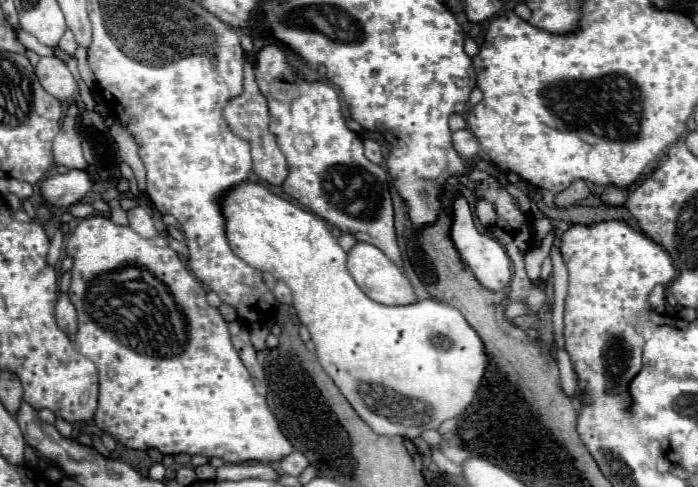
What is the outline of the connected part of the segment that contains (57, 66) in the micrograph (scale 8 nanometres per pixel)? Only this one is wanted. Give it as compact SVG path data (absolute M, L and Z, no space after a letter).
M58 56L40 58L40 62L36 66L36 76L38 76L42 88L48 94L56 96L58 100L72 98L72 94L78 88L72 72L66 66L66 62L62 58L58 58Z

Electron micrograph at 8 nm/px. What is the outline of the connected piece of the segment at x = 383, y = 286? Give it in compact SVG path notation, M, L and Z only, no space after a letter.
M358 242L348 252L348 270L350 270L352 278L356 280L356 284L360 286L360 290L368 298L376 300L378 304L384 304L384 306L404 306L404 304L414 304L416 302L414 288L412 288L408 276L402 272L402 268L398 264L394 264L382 250L378 250L372 244Z

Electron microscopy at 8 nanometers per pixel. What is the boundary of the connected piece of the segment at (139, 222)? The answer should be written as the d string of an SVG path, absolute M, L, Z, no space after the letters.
M130 208L128 220L130 220L130 228L138 232L142 238L156 236L156 228L152 224L152 214L148 208Z

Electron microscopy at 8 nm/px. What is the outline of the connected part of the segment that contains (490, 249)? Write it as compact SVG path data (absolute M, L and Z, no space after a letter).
M462 194L454 198L452 206L454 206L454 210L452 210L450 238L456 244L456 250L460 252L460 260L464 260L464 264L468 264L468 268L472 268L476 280L480 280L480 286L484 286L486 290L506 288L510 284L510 280L512 280L512 260L508 258L504 246L496 238L490 238L490 236L476 230L470 204Z

